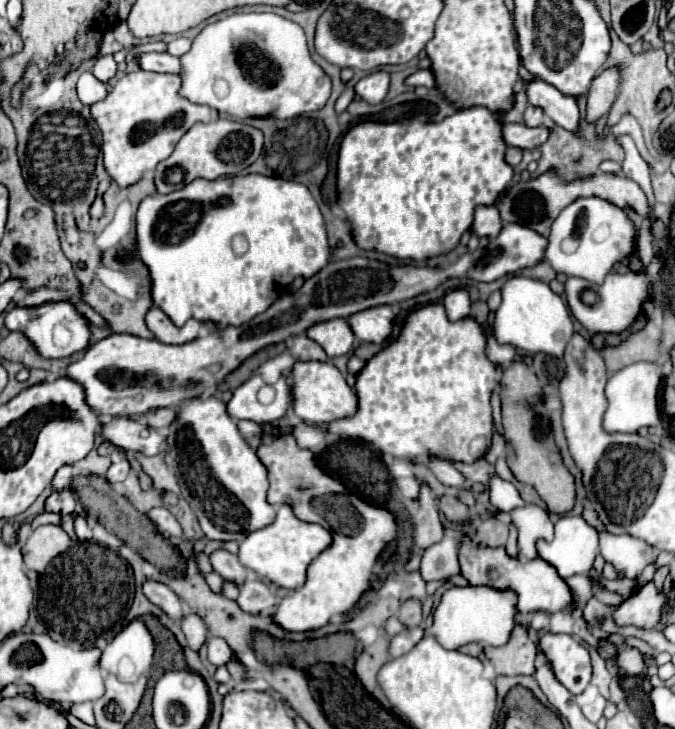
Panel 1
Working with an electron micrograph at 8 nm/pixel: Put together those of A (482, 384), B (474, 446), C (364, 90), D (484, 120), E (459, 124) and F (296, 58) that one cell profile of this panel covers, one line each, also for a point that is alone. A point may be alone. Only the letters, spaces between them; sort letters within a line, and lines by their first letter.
A B
C
D E
F

